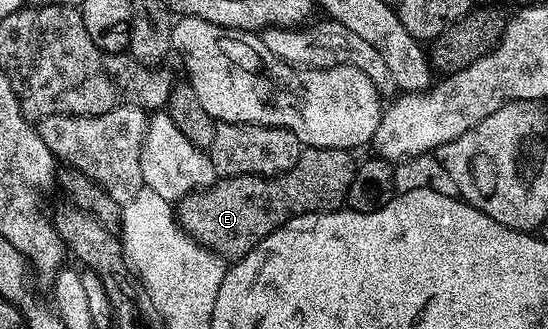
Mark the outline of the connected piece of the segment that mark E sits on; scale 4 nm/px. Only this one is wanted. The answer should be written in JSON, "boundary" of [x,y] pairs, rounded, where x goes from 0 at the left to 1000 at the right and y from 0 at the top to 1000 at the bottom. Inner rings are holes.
{"boundary":[[[557,450],[547,471],[547,489],[522,526],[507,538],[412,538],[396,547],[394,559],[378,574],[359,574],[338,599],[325,623],[325,669],[328,684],[365,745],[374,745],[400,781],[429,799],[447,781],[485,714],[502,696],[515,696],[533,660],[549,660],[553,647],[595,647],[622,632],[633,614],[639,556],[650,529],[651,492],[642,489],[644,468],[631,453],[566,453]]]}

